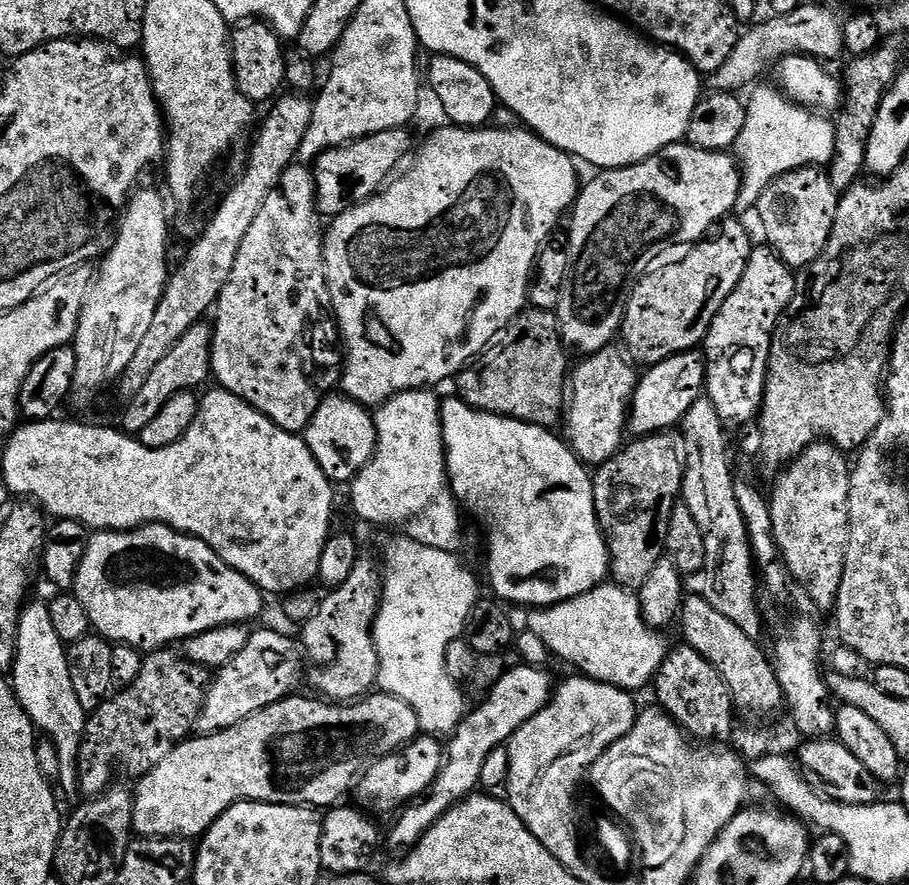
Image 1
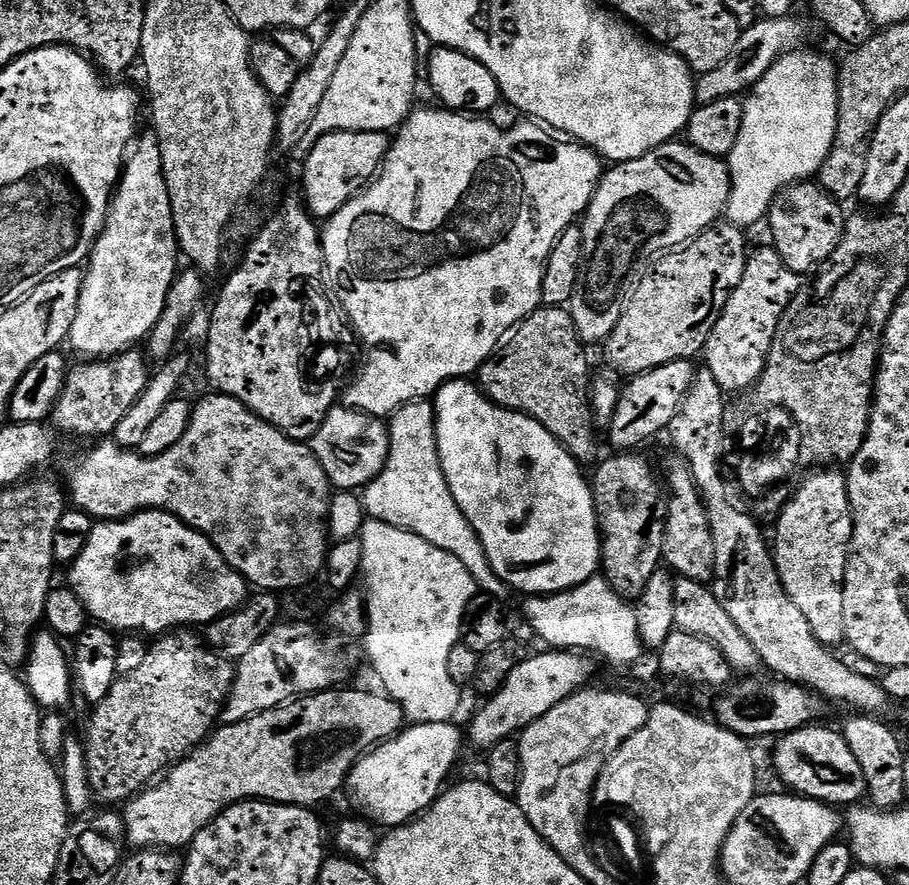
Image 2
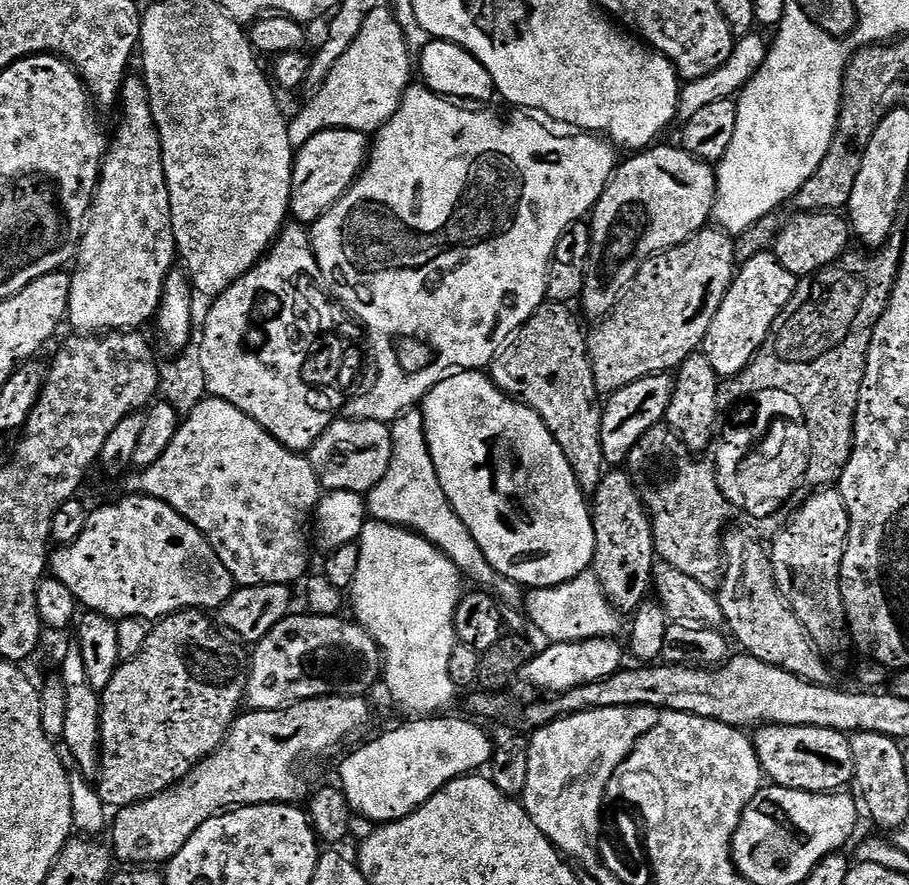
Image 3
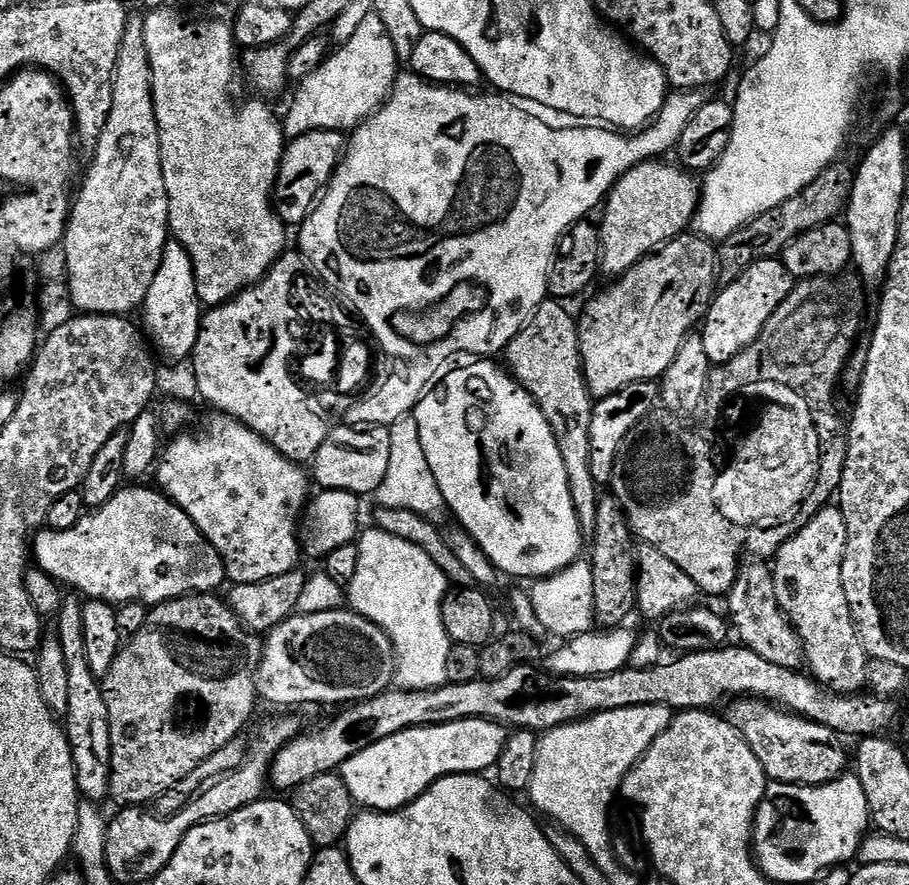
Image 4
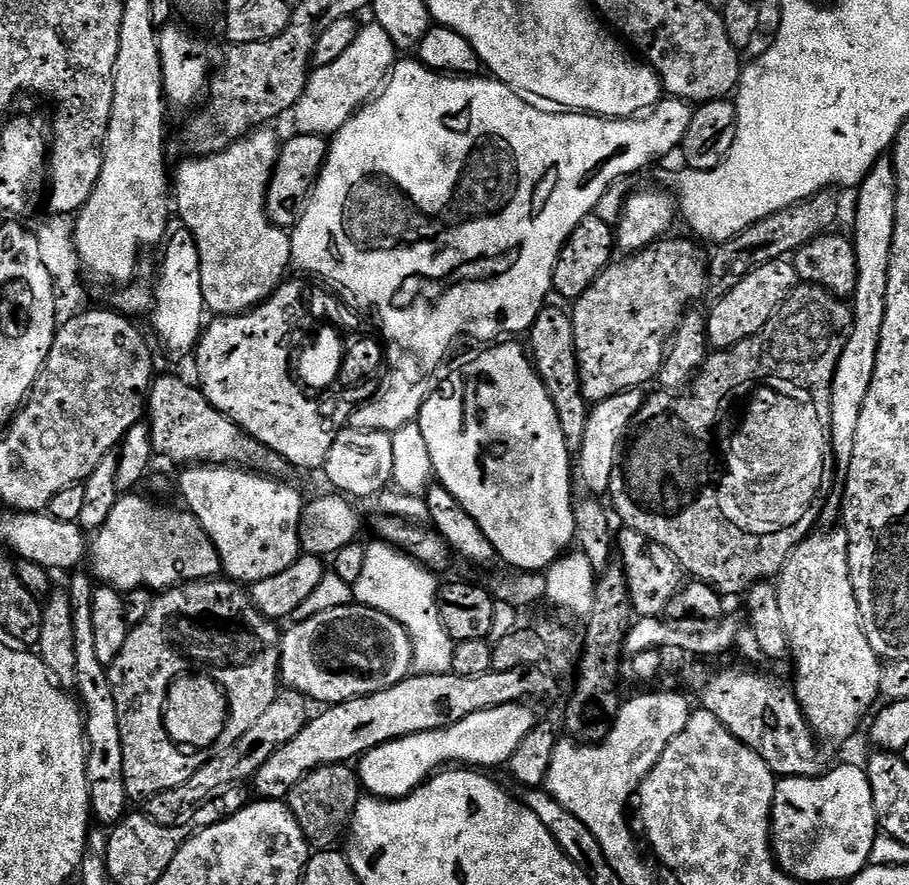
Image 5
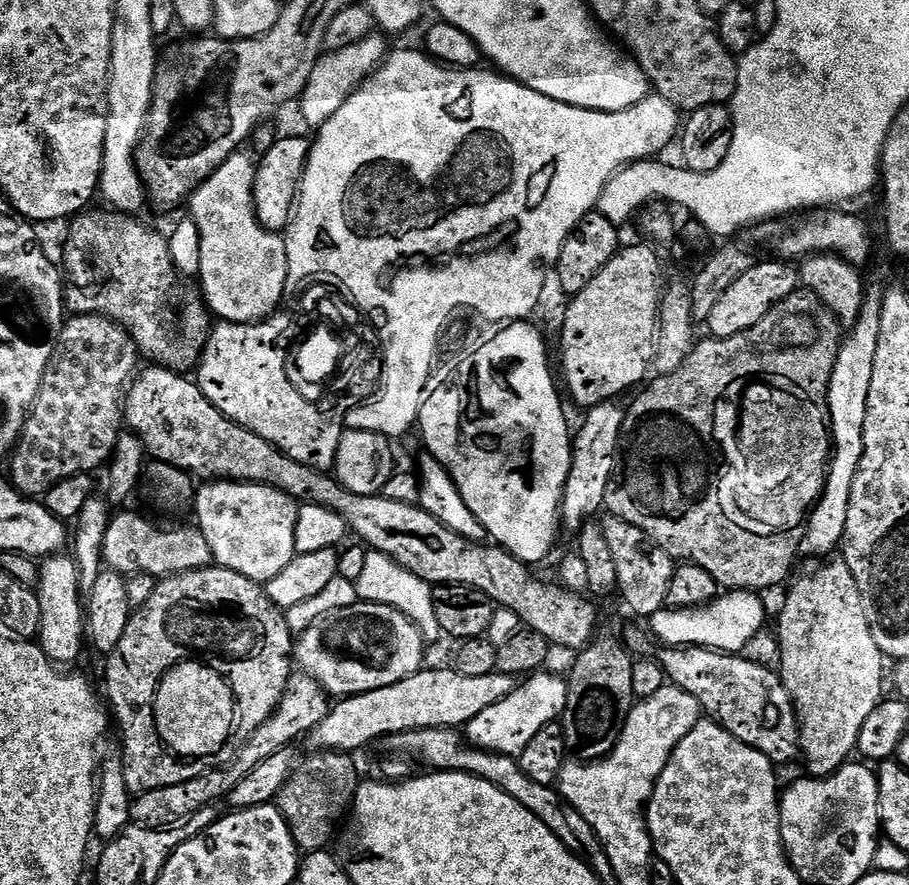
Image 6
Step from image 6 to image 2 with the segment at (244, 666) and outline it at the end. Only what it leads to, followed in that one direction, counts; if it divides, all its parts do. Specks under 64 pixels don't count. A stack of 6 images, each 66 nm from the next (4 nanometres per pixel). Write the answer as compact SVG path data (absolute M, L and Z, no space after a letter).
M172 630L147 645L148 653L139 667L121 675L110 686L110 694L91 709L88 738L84 744L89 772L89 790L104 806L120 806L149 787L173 764L200 747L217 727L225 700L236 677L233 661L213 652L192 630Z

